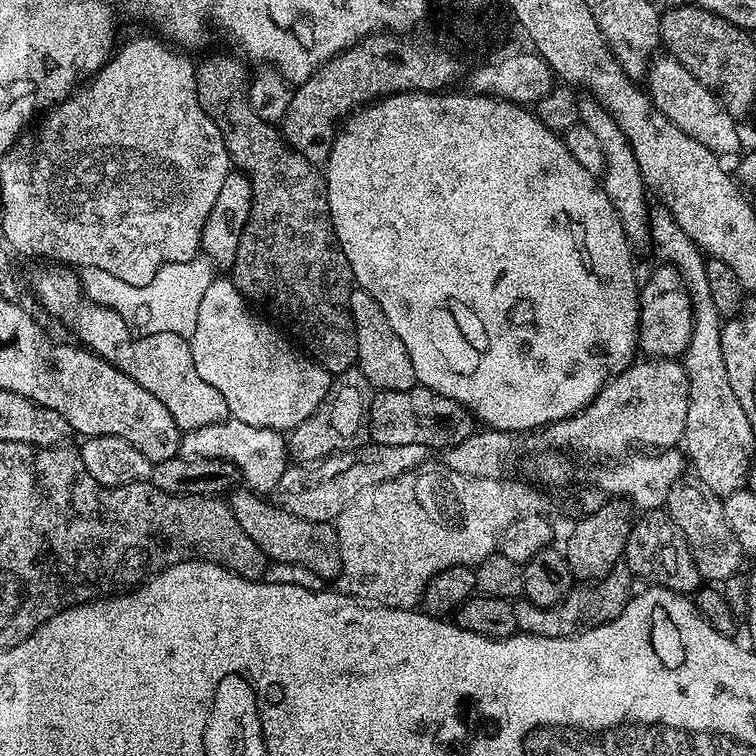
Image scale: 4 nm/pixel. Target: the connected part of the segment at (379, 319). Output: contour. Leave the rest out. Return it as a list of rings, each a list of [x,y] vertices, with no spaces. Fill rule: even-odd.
[[[363,290],[353,291],[351,305],[352,321],[358,329],[356,364],[360,372],[366,374],[373,389],[381,392],[397,392],[417,387],[414,362],[410,362],[410,354],[406,354],[406,346],[402,346],[402,338],[398,338],[398,334],[394,334],[394,326],[390,326],[386,314],[382,314],[372,293]]]

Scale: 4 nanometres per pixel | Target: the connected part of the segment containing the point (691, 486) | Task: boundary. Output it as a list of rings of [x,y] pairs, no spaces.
[[[681,475],[669,492],[666,510],[682,534],[686,534],[694,562],[705,581],[723,582],[741,571],[740,560],[743,561],[745,555],[738,546],[738,538],[734,538],[730,526],[726,526],[724,501],[702,482],[700,476]]]

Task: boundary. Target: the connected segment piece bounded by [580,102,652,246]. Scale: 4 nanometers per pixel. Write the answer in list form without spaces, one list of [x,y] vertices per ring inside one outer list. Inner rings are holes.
[[[590,102],[580,105],[581,123],[593,132],[602,147],[604,158],[604,171],[602,173],[602,187],[604,193],[610,198],[614,210],[619,214],[623,232],[627,234],[629,241],[636,246],[648,242],[651,239],[652,210],[648,208],[648,191],[644,185],[641,171],[638,170],[637,159],[630,148],[629,140],[622,134],[621,128],[604,108]]]

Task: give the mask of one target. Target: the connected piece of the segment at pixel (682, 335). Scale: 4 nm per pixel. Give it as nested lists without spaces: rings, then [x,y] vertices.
[[[675,267],[656,268],[640,288],[640,334],[638,348],[652,358],[680,358],[692,337],[692,298]]]

